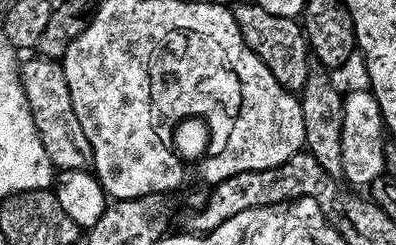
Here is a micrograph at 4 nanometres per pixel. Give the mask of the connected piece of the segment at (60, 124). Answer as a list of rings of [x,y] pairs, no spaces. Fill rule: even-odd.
[[[38,54],[32,57],[19,64],[19,81],[51,163],[59,170],[86,169],[91,164],[89,138],[85,138],[85,130],[81,130],[81,122],[77,122],[77,114],[73,114],[73,98],[69,98],[69,82],[65,82],[62,63]]]

